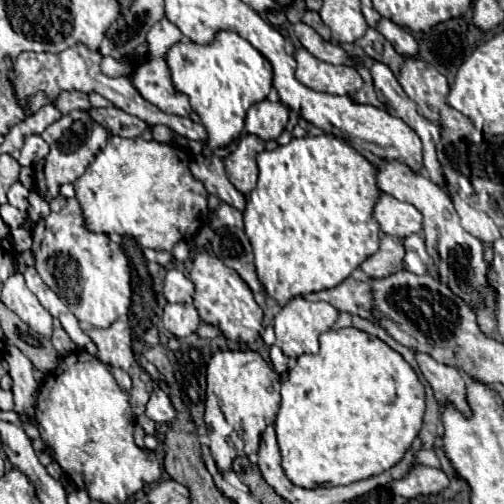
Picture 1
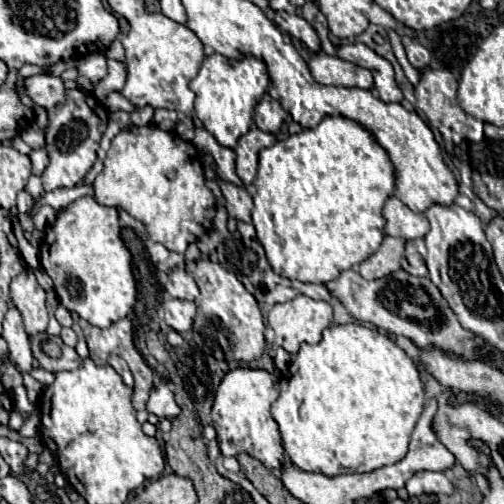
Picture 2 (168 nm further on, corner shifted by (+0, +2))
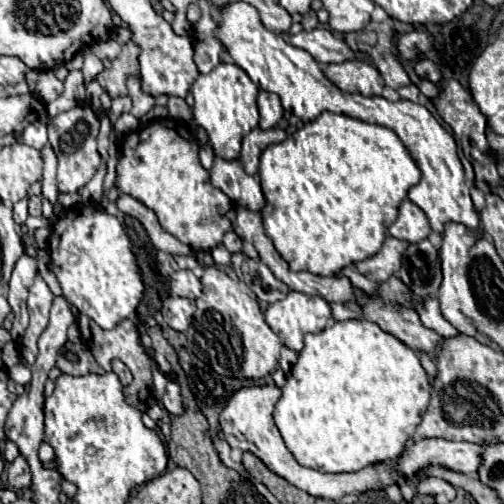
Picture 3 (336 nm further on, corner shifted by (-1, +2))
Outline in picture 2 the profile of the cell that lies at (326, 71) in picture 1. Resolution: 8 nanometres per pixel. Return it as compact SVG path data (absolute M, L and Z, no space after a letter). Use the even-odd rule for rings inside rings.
M325 53L309 59L309 69L313 71L317 83L329 83L335 87L373 87L373 75L369 69Z

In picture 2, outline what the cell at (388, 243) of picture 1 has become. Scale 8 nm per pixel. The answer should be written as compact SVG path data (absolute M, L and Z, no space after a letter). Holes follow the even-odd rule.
M385 235L381 247L359 265L359 273L365 279L379 279L385 277L401 267L401 257L405 251L405 239Z

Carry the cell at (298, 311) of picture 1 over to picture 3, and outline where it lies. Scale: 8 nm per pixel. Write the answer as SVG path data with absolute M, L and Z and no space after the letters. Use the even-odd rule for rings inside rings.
M290 291L286 299L266 309L266 323L292 351L300 351L304 335L322 331L330 317L330 305L322 297L298 291Z

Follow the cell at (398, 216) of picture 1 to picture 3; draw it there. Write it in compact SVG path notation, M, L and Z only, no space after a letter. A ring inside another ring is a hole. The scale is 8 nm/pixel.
M404 199L398 207L398 219L390 225L388 233L396 239L418 243L430 235L430 223L420 207L416 207L412 201Z

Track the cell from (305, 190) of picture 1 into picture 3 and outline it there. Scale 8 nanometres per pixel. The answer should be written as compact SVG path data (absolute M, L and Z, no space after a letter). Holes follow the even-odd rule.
M322 113L316 121L306 123L302 129L298 129L286 141L266 147L262 151L262 155L260 155L258 175L260 175L260 183L262 183L262 193L264 193L264 199L266 199L266 205L260 211L266 235L272 239L276 251L282 255L282 259L288 263L288 267L292 271L310 271L310 273L320 275L320 277L334 277L344 267L354 265L354 263L358 263L362 259L370 259L372 255L376 255L378 249L382 247L382 241L388 235L390 223L394 223L394 219L398 215L400 201L406 197L408 189L420 181L420 169L416 167L416 163L410 157L408 149L402 145L402 141L398 139L398 135L394 131L390 131L388 127L370 125L370 123L364 123L360 119L354 119L354 117L348 117L348 115L336 115L336 113Z

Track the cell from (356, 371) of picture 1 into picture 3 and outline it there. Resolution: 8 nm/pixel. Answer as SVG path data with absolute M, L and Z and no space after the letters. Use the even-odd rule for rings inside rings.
M350 319L304 337L304 347L274 407L274 423L300 465L322 473L350 473L386 459L398 459L406 441L422 421L428 401L430 381L418 355L376 323Z

